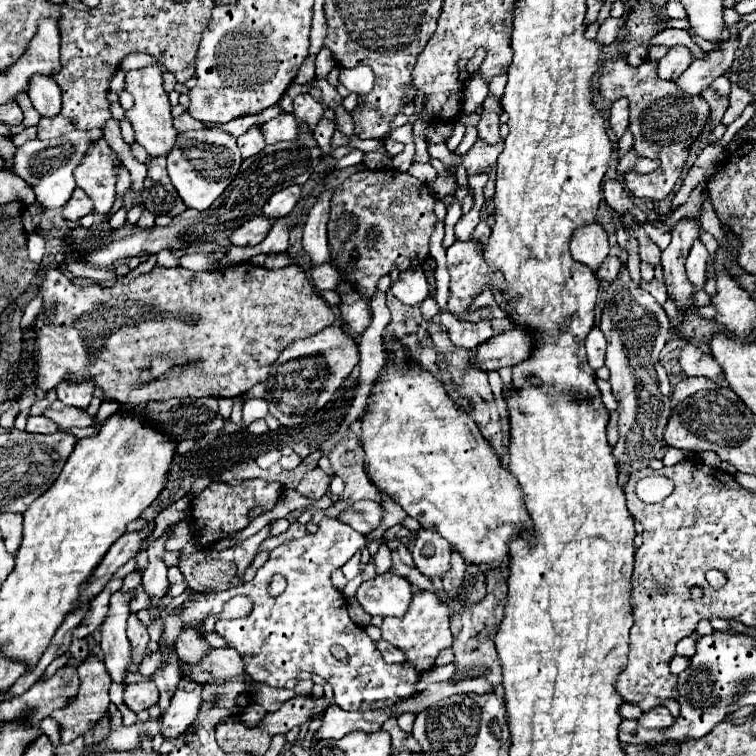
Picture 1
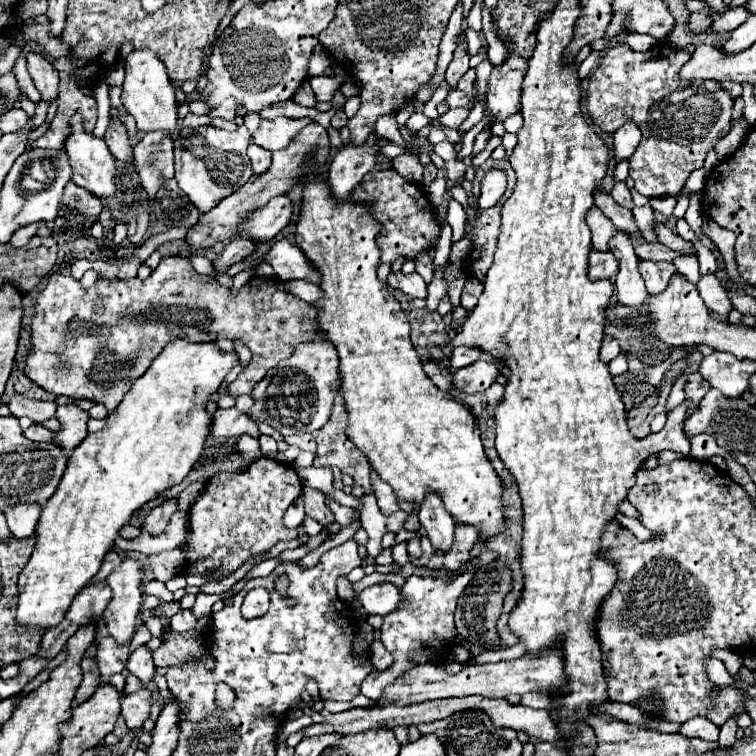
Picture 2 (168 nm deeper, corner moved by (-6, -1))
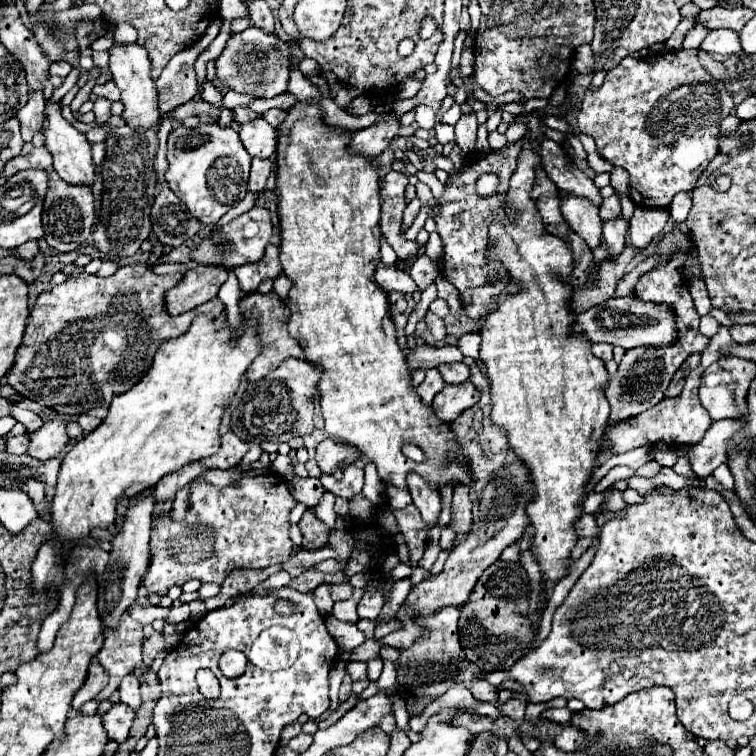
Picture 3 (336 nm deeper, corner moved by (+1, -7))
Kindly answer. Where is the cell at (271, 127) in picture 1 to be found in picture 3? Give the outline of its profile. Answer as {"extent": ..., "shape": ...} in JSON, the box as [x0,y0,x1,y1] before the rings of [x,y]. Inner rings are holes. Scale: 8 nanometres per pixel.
{"extent":[240,119,278,157],"shape":[[[252,119],[242,125],[240,139],[250,157],[272,157],[278,145],[278,131],[264,119]]]}

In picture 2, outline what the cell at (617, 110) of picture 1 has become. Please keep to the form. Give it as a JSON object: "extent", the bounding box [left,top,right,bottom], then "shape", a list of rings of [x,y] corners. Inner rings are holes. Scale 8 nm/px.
{"extent":[613,123,641,163],"shape":[[[629,123],[629,125],[623,125],[615,135],[613,135],[613,139],[615,139],[615,147],[613,147],[613,159],[619,163],[619,161],[625,161],[625,159],[629,159],[631,155],[633,155],[633,151],[635,151],[635,147],[639,145],[639,139],[641,139],[641,131],[639,131],[639,127],[635,127],[633,123]]]}

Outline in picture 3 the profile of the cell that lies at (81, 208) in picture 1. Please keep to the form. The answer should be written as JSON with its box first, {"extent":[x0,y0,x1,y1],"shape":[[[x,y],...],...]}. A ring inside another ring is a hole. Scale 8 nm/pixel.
{"extent":[42,171,94,251],"shape":[[[54,171],[50,173],[50,187],[44,199],[44,215],[42,215],[42,225],[44,225],[44,239],[50,247],[56,251],[74,251],[78,249],[88,235],[92,233],[94,225],[94,197],[92,189],[84,185],[68,185],[64,183]]]}

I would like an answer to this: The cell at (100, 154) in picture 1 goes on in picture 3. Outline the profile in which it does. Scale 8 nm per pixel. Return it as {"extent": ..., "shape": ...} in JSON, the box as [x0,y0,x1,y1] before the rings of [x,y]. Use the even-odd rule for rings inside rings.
{"extent":[44,103,94,185],"shape":[[[50,103],[46,107],[46,119],[44,119],[44,139],[46,139],[46,147],[54,157],[54,171],[72,185],[94,185],[94,161],[92,161],[92,145],[86,139],[86,135],[82,131],[78,131],[74,125],[70,125],[62,115],[60,115],[60,107],[58,103]]]}

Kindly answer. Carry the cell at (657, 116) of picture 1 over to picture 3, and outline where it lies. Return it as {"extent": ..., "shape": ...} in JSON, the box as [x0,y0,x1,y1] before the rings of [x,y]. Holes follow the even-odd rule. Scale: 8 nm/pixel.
{"extent":[578,49,734,207],"shape":[[[680,49],[680,51],[662,51],[662,53],[648,53],[646,57],[634,59],[634,57],[624,57],[622,63],[618,63],[616,67],[612,67],[612,71],[606,73],[604,83],[598,89],[588,87],[582,99],[582,105],[578,109],[578,129],[584,135],[590,135],[596,141],[598,153],[600,157],[604,157],[606,161],[610,161],[612,165],[624,167],[630,173],[630,199],[634,201],[634,205],[638,207],[668,207],[672,197],[680,191],[690,191],[696,185],[696,179],[700,177],[700,173],[708,167],[708,163],[712,161],[712,157],[718,153],[718,141],[720,141],[720,123],[724,121],[724,117],[728,117],[734,109],[734,99],[728,93],[728,89],[718,83],[696,59],[696,49]]]}

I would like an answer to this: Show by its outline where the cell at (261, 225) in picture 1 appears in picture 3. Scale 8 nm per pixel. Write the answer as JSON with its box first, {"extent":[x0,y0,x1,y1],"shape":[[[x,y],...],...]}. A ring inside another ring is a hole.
{"extent":[164,265,228,315],"shape":[[[198,265],[194,269],[188,269],[184,273],[184,279],[164,297],[168,313],[180,315],[202,305],[204,301],[210,301],[216,297],[220,285],[228,279],[228,275],[228,267]]]}

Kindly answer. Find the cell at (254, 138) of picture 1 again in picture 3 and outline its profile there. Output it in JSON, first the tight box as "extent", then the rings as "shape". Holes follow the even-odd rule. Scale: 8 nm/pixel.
{"extent":[248,159,270,191],"shape":[[[252,159],[252,169],[250,169],[250,179],[248,179],[248,189],[250,191],[262,191],[264,183],[270,173],[270,159]]]}

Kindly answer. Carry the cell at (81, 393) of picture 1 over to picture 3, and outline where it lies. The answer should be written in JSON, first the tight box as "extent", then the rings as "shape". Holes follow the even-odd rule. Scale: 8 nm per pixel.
{"extent":[28,417,70,461],"shape":[[[52,417],[34,435],[30,435],[28,455],[42,459],[42,461],[58,457],[64,451],[68,439],[70,437],[66,433],[66,421]]]}

